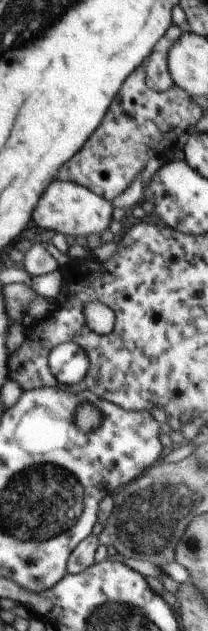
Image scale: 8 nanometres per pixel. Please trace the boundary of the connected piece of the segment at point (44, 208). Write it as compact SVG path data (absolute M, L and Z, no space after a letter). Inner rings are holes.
M54 180L50 188L44 192L40 202L34 208L34 222L40 228L55 230L64 236L88 236L89 234L101 235L109 228L112 218L111 201L102 198L99 194L88 190L85 186L66 181Z

